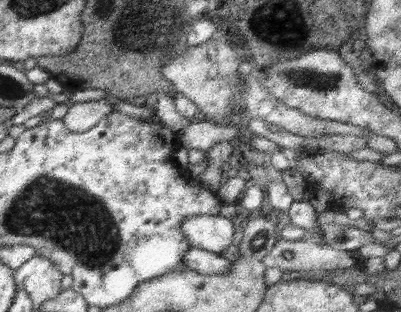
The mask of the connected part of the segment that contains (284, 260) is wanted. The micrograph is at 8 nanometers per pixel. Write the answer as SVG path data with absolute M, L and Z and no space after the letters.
M304 238L301 241L280 239L271 254L264 256L268 268L279 268L282 271L299 271L307 273L312 269L338 270L362 264L364 258L359 251L337 251L314 240Z

